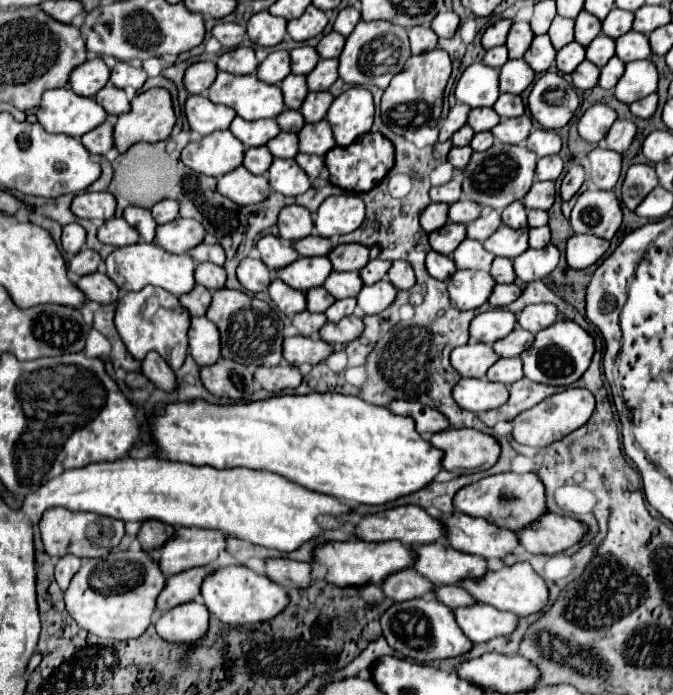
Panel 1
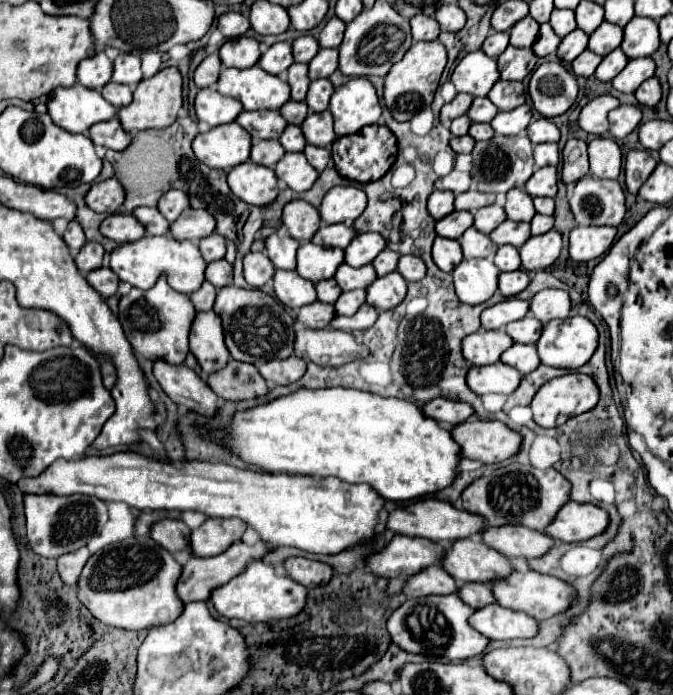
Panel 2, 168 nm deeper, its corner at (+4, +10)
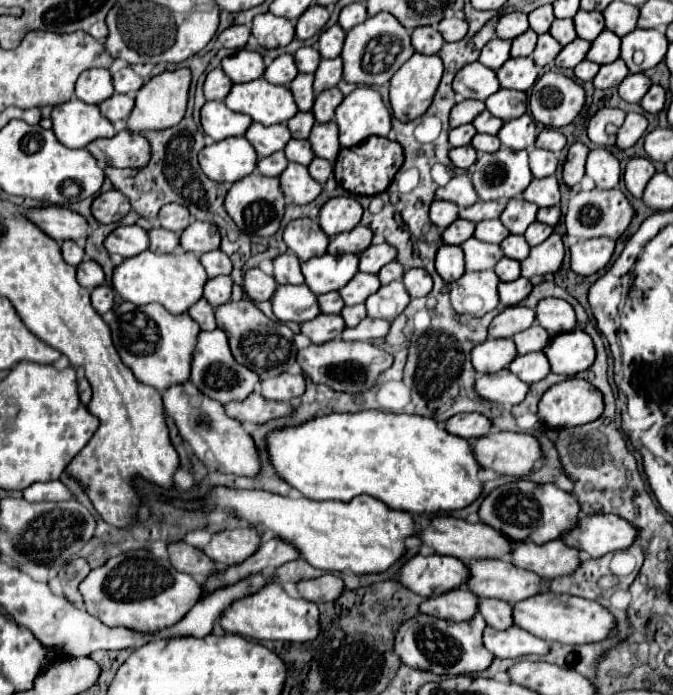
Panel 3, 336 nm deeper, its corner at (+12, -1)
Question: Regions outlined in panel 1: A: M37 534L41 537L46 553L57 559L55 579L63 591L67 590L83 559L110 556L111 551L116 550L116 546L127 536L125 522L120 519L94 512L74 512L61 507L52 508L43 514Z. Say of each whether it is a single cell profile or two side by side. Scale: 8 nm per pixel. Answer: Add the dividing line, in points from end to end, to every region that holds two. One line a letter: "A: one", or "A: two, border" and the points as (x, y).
A: two, border (57, 559), (66, 553), (72, 553), (82, 559)

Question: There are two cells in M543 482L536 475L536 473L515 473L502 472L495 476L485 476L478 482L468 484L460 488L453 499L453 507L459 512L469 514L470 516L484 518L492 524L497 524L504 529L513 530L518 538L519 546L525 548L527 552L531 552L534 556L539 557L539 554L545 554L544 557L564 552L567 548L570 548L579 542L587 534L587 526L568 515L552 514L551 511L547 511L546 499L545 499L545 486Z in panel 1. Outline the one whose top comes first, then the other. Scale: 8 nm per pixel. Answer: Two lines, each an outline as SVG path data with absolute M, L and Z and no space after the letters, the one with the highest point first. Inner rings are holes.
M502 472L495 476L485 476L478 482L460 488L453 499L453 507L470 516L484 518L504 529L518 532L536 521L547 511L545 486L536 473Z
M545 511L536 521L528 524L526 528L522 528L516 533L519 546L525 548L527 552L531 552L534 556L539 557L539 554L545 554L544 557L564 552L579 542L587 534L587 526L568 515L552 514L551 511Z

